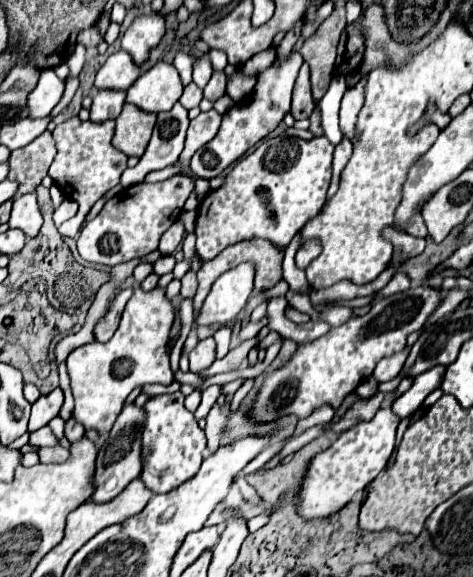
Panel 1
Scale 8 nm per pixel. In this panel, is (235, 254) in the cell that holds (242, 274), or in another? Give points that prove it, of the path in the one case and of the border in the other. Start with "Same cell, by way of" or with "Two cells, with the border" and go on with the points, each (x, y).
Two cells, with the border (195, 318), (200, 313), (213, 283), (223, 273), (234, 269), (237, 265), (246, 262), (255, 265), (256, 273), (253, 293)

